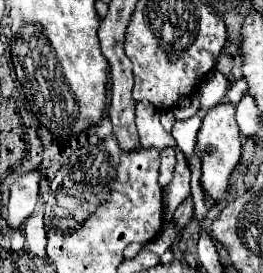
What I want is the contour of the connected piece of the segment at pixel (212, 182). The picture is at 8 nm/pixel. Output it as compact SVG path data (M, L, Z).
M219 103L211 107L205 117L203 125L197 135L197 149L201 153L201 185L207 195L207 201L215 203L225 199L225 191L229 187L229 177L235 171L241 159L241 133L235 121L235 105L233 103Z

